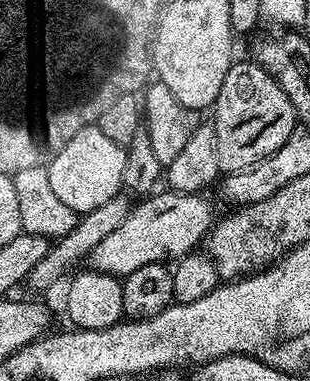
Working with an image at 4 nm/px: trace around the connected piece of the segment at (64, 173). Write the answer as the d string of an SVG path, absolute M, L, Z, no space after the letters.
M96 125L79 129L79 133L75 133L47 164L51 186L70 209L79 213L98 209L99 205L122 194L121 183L126 182L125 152L126 148L115 145L115 141L110 141Z

